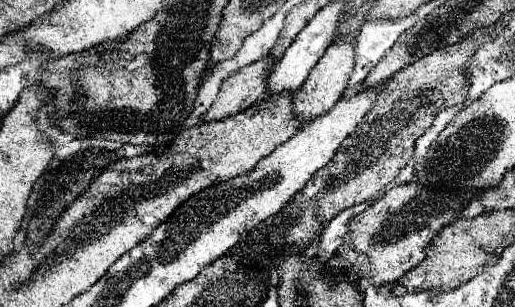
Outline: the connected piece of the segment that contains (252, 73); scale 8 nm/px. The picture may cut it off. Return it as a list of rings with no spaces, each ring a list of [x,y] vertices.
[[[264,57],[258,63],[252,63],[242,71],[230,75],[230,79],[222,83],[214,107],[210,107],[210,111],[202,117],[202,121],[226,119],[226,115],[234,115],[234,111],[244,111],[246,107],[250,107],[250,103],[264,99],[266,77],[270,75],[270,69],[272,69],[272,61]]]

